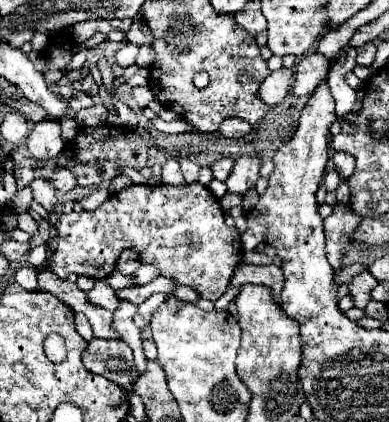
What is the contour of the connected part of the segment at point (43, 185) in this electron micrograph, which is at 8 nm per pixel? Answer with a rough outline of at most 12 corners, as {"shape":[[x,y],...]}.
{"shape":[[38,178],[30,184],[34,200],[52,212],[48,182]]}

